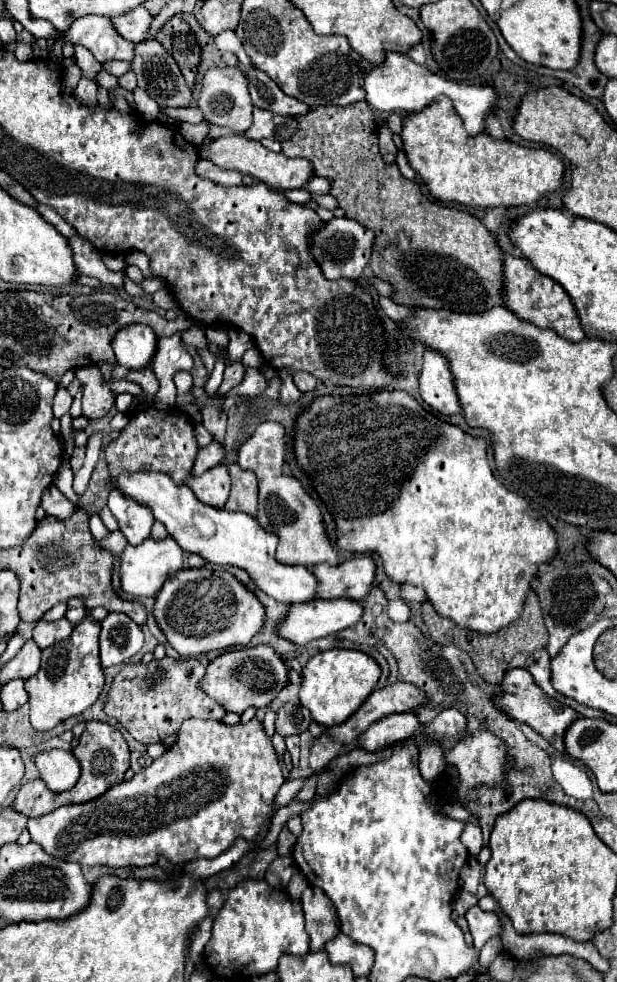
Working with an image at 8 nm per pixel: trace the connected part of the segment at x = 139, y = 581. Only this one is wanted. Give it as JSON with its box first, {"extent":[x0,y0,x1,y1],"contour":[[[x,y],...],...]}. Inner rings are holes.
{"extent":[119,538,183,596],"contour":[[[165,538],[161,542],[147,540],[139,546],[125,546],[119,560],[119,576],[121,576],[121,588],[131,596],[157,596],[163,582],[175,572],[183,568],[183,552],[179,550],[179,544],[173,538]]]}

